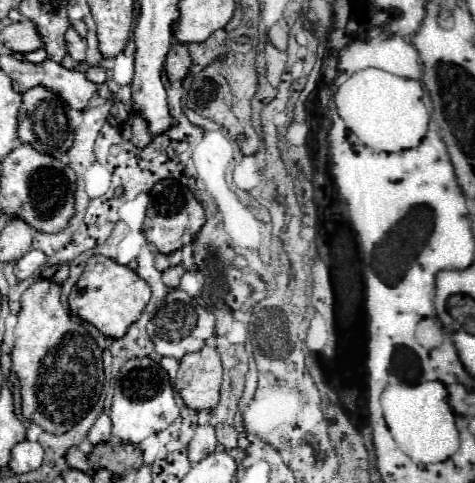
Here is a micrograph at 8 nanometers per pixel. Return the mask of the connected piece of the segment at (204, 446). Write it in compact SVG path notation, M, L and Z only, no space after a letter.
M198 426L196 434L188 446L188 458L192 462L200 462L202 458L206 458L208 454L212 454L218 446L216 440L216 432L212 426Z

